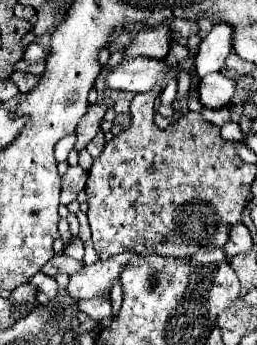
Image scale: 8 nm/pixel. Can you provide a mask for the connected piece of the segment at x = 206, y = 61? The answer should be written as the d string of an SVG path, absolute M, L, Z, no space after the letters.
M217 23L211 33L199 45L199 53L195 57L195 79L203 79L207 73L221 71L227 55L231 53L231 35L233 29L225 23Z

